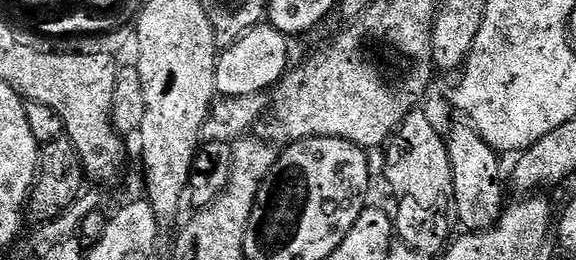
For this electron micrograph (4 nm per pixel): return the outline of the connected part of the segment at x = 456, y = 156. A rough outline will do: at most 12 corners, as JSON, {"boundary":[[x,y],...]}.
{"boundary":[[471,125],[448,134],[465,231],[497,225],[501,159]]}

